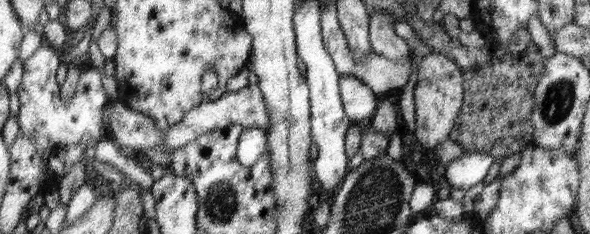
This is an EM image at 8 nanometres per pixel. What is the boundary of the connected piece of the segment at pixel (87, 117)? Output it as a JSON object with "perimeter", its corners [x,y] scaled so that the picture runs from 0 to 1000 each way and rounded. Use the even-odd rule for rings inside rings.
{"perimeter":[[[83,188],[64,205],[41,269],[36,355],[29,380],[32,406],[32,462],[29,521],[34,573],[51,573],[61,590],[61,624],[75,675],[92,662],[105,667],[120,615],[134,615],[142,650],[154,654],[164,607],[173,598],[175,556],[181,543],[175,530],[175,462],[181,444],[181,402],[175,385],[171,321],[175,303],[146,278],[139,295],[124,410],[107,436],[100,406],[102,363],[93,342],[93,274],[97,274],[97,222],[83,214]]]}

